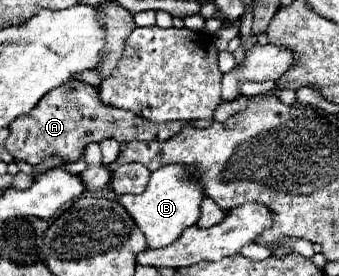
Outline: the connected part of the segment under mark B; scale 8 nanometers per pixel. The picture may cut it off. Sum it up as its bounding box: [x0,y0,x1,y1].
[117,166,203,248]

